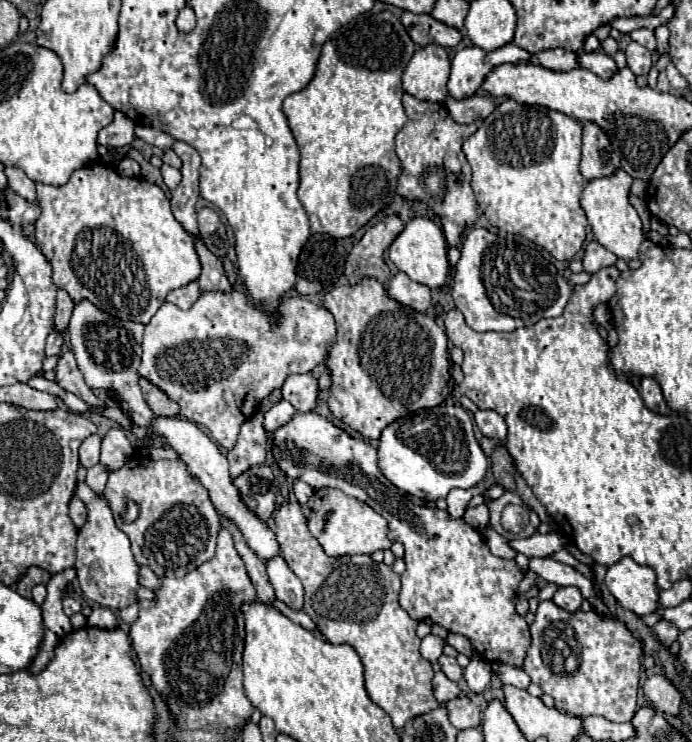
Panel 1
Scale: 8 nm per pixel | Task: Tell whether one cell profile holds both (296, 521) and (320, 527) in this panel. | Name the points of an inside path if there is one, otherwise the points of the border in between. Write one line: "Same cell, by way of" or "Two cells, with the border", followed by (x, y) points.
Two cells, with the border (302, 504), (302, 510), (308, 517), (311, 535), (319, 541), (329, 557), (337, 558), (347, 555), (371, 556)

